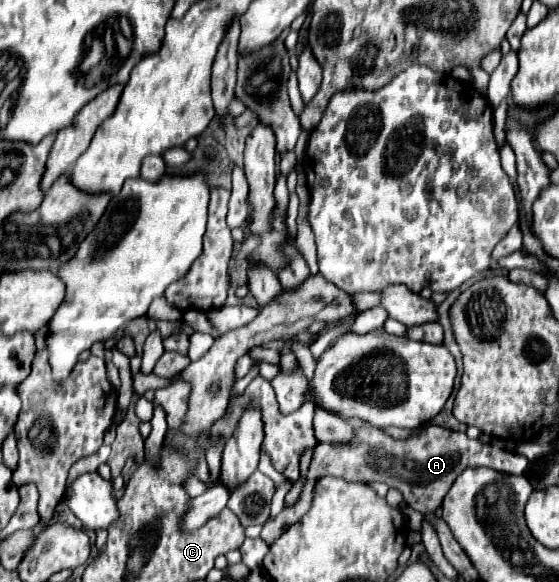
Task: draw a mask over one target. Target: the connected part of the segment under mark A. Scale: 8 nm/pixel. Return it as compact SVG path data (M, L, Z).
M429 425L419 435L413 435L409 439L393 439L381 429L375 427L359 427L355 429L355 437L347 443L319 443L313 451L313 459L309 465L309 473L305 477L305 485L301 489L299 499L295 505L285 507L277 517L271 517L261 531L261 539L265 543L273 543L285 529L289 529L293 523L297 523L307 511L309 501L313 495L313 481L323 475L341 477L345 481L357 481L357 483L373 483L381 481L389 487L395 487L409 507L419 511L421 515L435 513L441 507L441 501L445 493L449 491L449 485L457 479L457 475L467 467L485 465L491 469L501 469L503 473L525 473L529 465L523 463L523 457L509 453L497 445L485 445L481 441L469 439L465 433L451 431L445 427Z

